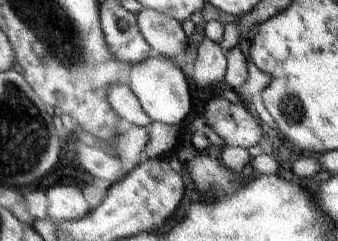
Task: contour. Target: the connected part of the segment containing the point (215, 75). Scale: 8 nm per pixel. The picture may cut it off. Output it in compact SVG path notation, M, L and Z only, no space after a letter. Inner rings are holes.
M207 37L197 49L197 57L190 66L190 77L201 87L211 87L215 83L221 83L226 74L226 57L219 44Z

